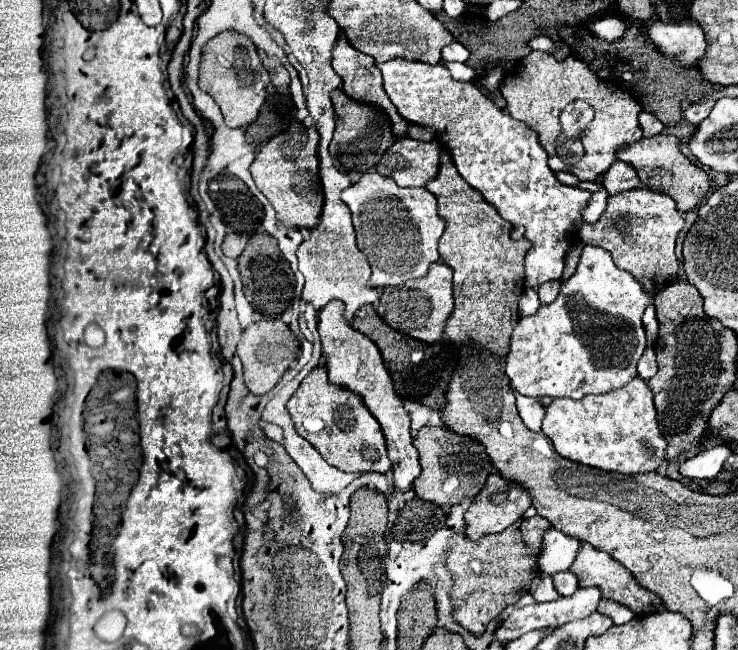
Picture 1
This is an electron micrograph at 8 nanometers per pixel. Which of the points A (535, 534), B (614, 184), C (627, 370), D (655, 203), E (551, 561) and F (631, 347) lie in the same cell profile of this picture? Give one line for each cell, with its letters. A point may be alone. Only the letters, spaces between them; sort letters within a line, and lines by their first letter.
A
B
C F
D
E

